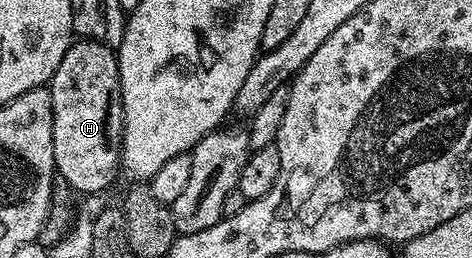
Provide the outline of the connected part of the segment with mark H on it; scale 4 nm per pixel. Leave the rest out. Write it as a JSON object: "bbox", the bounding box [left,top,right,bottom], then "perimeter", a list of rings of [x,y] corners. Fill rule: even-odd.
{"bbox":[49,39,123,193],"perimeter":[[[76,39],[65,50],[65,58],[61,58],[61,66],[53,74],[49,85],[51,101],[53,102],[53,162],[58,179],[64,180],[76,193],[103,192],[115,180],[115,171],[121,168],[121,153],[123,150],[123,99],[121,98],[121,78],[119,77],[119,58],[116,49],[105,46],[96,40]]]}

